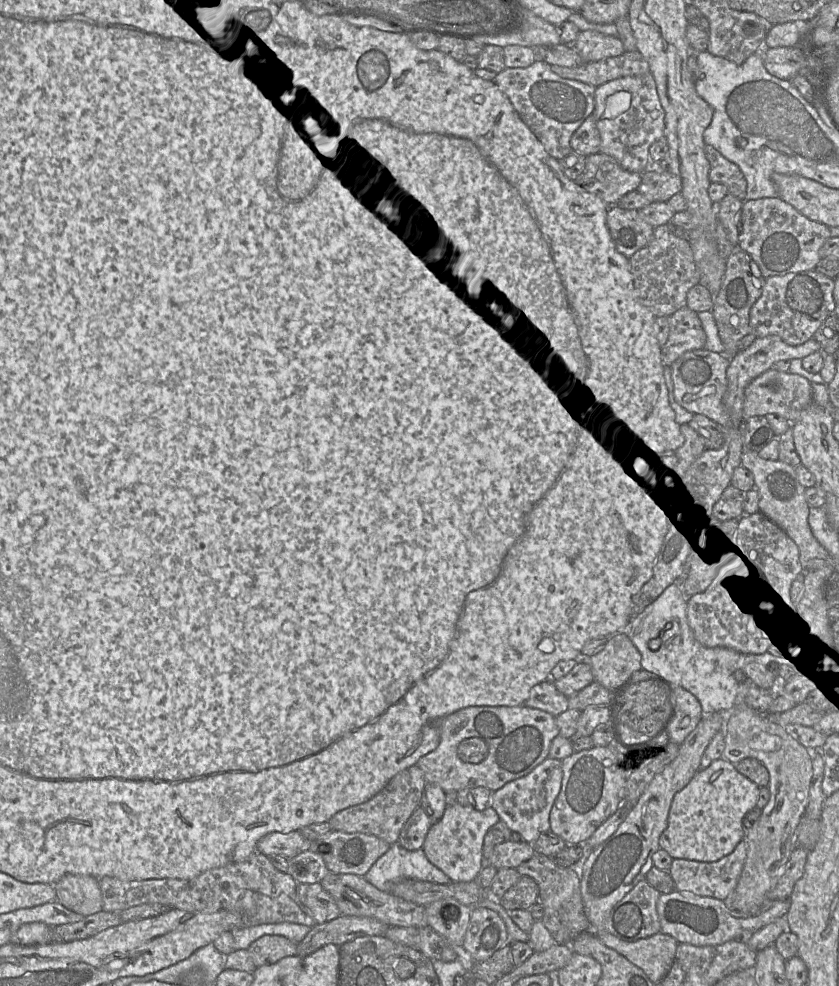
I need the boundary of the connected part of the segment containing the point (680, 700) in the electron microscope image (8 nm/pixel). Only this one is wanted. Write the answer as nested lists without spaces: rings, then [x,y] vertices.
[[[671,686],[673,694],[673,715],[666,731],[669,741],[681,745],[702,719],[702,708],[698,699],[680,686]]]

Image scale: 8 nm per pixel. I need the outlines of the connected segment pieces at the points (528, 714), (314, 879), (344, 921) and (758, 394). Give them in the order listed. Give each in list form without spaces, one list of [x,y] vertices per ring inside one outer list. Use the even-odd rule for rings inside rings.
[[[525,705],[470,706],[445,718],[432,720],[431,726],[440,732],[439,745],[435,750],[421,757],[416,765],[423,771],[427,783],[438,785],[444,792],[457,792],[473,787],[485,787],[494,792],[508,782],[526,776],[548,758],[551,742],[559,735],[554,716]]]
[[[306,850],[289,859],[287,873],[298,884],[314,884],[319,883],[329,870],[319,854]]]
[[[343,916],[313,926],[297,944],[297,955],[306,957],[327,944],[341,946],[356,938],[384,935],[388,925],[369,917]]]
[[[773,367],[755,378],[745,389],[743,420],[776,414],[786,419],[792,426],[812,402],[811,384],[806,378],[789,372],[781,372]]]

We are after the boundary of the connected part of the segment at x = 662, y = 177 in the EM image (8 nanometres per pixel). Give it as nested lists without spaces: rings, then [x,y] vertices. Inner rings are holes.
[[[647,169],[642,173],[641,185],[637,191],[648,199],[650,203],[653,203],[667,202],[681,189],[682,181],[680,177],[669,171],[658,172],[653,169]]]

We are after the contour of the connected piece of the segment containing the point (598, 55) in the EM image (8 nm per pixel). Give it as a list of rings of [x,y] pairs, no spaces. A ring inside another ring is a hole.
[[[593,30],[580,31],[574,48],[584,63],[616,57],[625,52],[624,45],[618,37],[607,36]]]

